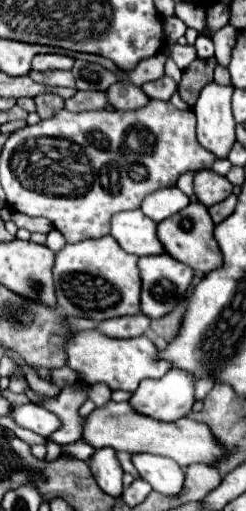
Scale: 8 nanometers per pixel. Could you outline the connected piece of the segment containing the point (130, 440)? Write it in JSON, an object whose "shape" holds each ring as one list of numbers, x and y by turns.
{"shape":[[109,401,107,405,95,409,85,419,83,439,89,445,93,445,95,449,111,447,115,451,127,451,127,453,161,455,161,457,173,459,181,467,187,467,193,463,213,465,215,461,219,461,221,457,227,455,227,451,213,437,211,429,201,421,183,417,177,423,161,423,161,421,155,421,151,417,135,413,129,403,115,403,115,401]]}

